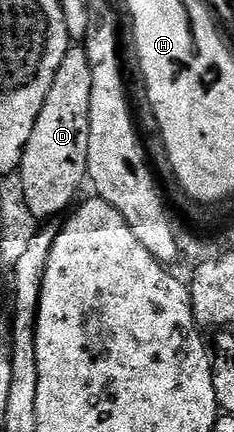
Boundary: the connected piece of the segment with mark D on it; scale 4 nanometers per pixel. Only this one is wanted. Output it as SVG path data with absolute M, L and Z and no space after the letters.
M70 45L67 56L63 56L63 64L59 64L59 72L55 72L55 80L51 80L51 92L47 92L47 100L43 100L43 110L39 112L39 118L35 120L35 128L31 131L31 140L27 140L27 148L23 152L19 171L25 204L38 220L53 220L49 218L55 217L56 214L64 215L78 201L77 193L80 192L81 185L86 185L89 173L87 148L89 147L89 109L91 108L92 83L91 62L87 60L84 45Z

